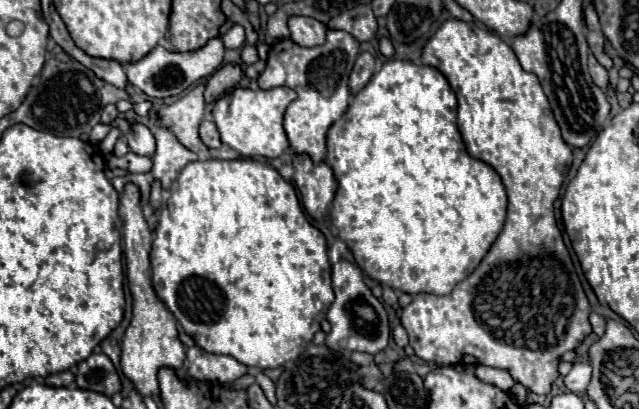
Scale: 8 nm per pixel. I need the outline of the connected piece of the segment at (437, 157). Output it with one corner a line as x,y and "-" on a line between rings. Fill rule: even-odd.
390,59
384,63
384,67
372,75
368,85
354,97
352,105
344,113
340,121
336,121
328,131
328,155
330,155
330,167
336,177
336,193
330,207
330,217
334,227
338,229
338,237
348,245
352,251
358,267
366,271
372,279
390,285
392,289
406,291
406,293
434,293
434,295
448,295
456,283
460,283
464,277
468,277
478,263
484,259
492,243
496,241
498,233
502,231
504,219
506,219
506,191
502,185
500,175
484,161
474,159
468,155
464,141
460,137
460,131
456,127
456,95
452,87
448,85
448,79
430,65
416,65
410,61

